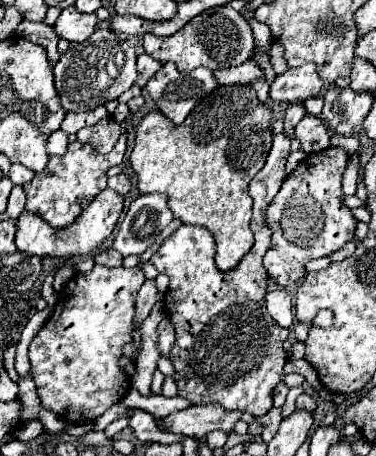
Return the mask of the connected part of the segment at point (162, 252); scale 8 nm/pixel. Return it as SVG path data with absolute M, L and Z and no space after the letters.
M292 103L286 109L284 131L273 135L266 165L250 181L250 197L254 199L252 233L256 241L232 271L218 271L214 263L214 237L210 231L194 225L178 227L150 257L150 263L158 273L170 277L170 287L164 297L168 317L176 331L170 361L176 369L174 381L178 385L178 395L188 399L192 405L220 403L224 409L240 409L256 417L272 409L272 391L282 381L288 359L282 349L288 329L276 325L264 303L268 273L262 265L262 257L270 249L272 235L266 225L266 207L280 191L284 181L284 163L290 155L290 139L283 133L294 129L304 115L306 111L302 103Z

